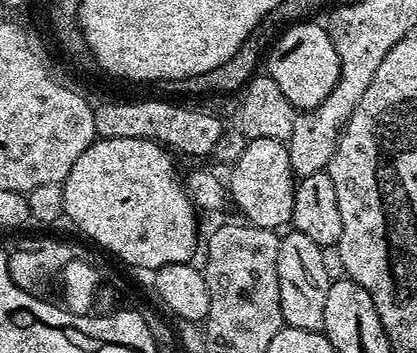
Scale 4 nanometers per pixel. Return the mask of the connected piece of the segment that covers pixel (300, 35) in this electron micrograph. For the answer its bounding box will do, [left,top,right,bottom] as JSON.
[263,21,339,112]

